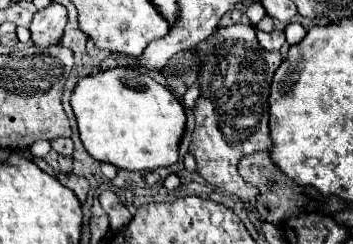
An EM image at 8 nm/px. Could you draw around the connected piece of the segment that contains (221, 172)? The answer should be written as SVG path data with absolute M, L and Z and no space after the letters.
M243 22L217 28L211 38L197 46L197 52L199 58L205 58L205 68L201 76L201 96L193 108L195 134L189 144L189 154L197 160L197 174L201 174L207 184L241 200L253 200L259 196L259 190L239 176L237 164L245 154L273 148L267 98L271 78L281 64L281 54L261 48L253 24Z

